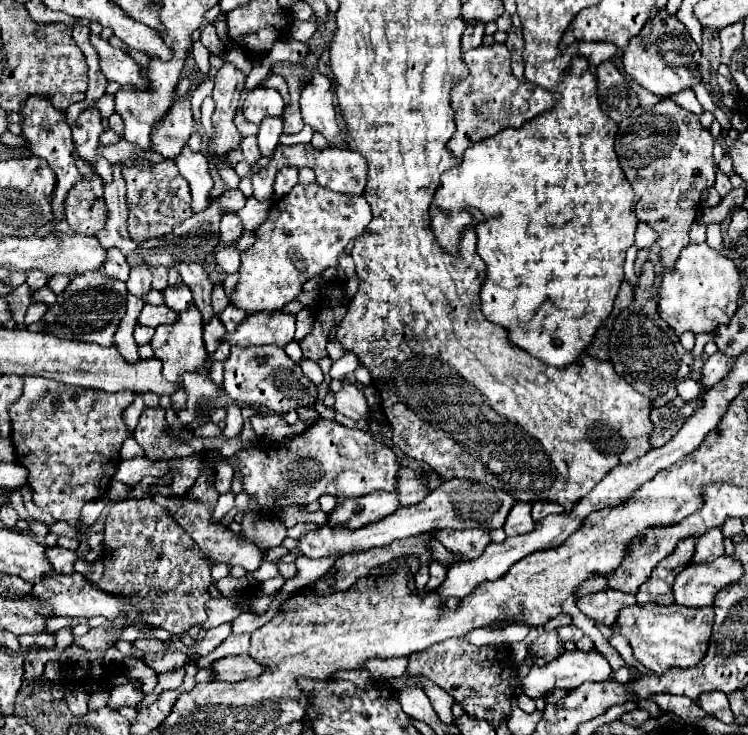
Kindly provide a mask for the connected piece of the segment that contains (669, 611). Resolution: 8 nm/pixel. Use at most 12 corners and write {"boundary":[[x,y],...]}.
{"boundary":[[620,610],[634,658],[662,676],[696,666],[714,610]]}

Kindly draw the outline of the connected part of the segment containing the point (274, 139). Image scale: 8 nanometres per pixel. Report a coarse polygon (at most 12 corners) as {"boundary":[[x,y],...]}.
{"boundary":[[268,116],[258,130],[262,156],[270,158],[284,132],[282,116]]}

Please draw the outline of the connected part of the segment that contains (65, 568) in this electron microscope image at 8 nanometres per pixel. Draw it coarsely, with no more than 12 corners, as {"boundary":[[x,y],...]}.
{"boundary":[[46,548],[44,554],[56,572],[74,572],[76,552]]}

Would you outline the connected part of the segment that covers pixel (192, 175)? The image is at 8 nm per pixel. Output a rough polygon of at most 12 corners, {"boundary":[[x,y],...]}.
{"boundary":[[188,146],[176,156],[192,190],[192,210],[208,208],[212,178],[202,152]]}

